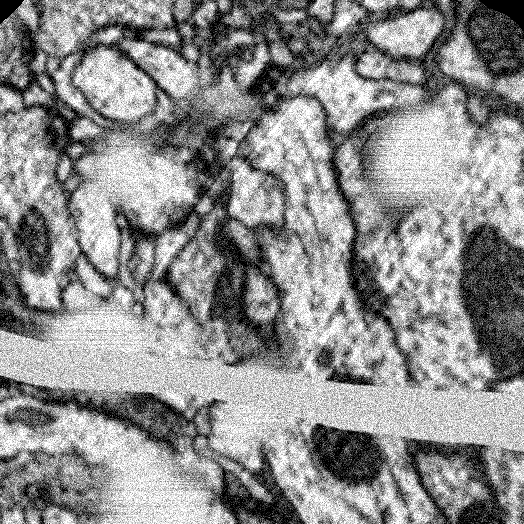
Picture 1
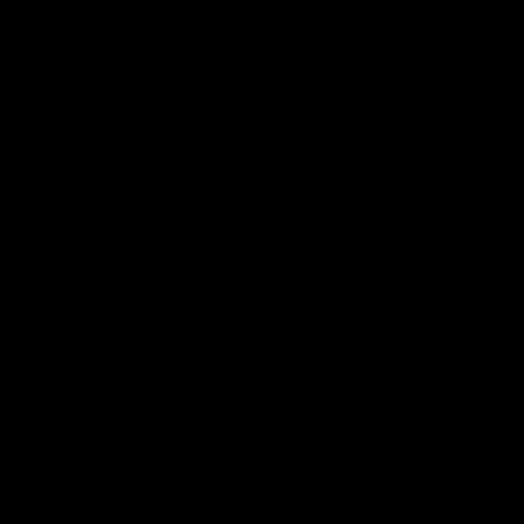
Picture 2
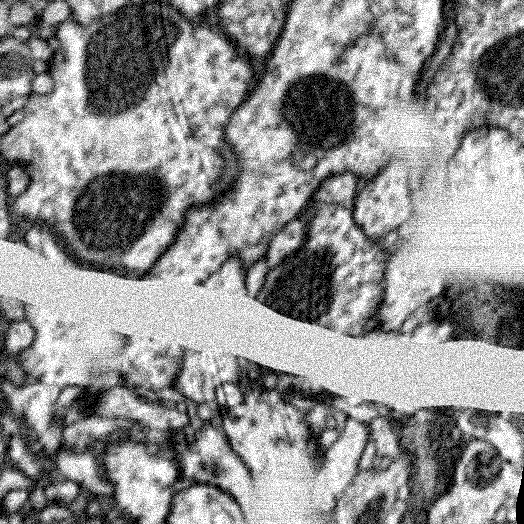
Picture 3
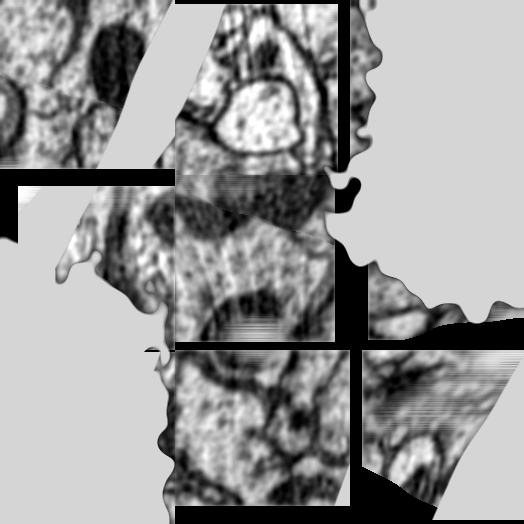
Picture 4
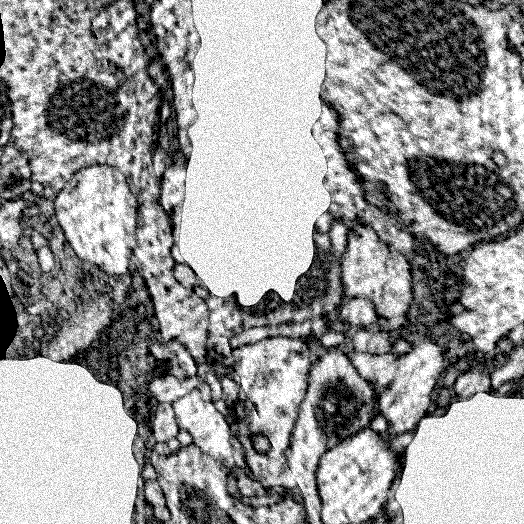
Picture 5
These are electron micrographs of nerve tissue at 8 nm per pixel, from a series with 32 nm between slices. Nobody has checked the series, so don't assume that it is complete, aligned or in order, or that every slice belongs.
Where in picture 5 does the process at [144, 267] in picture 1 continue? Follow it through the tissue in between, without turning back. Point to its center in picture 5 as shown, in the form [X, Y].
[231, 390]

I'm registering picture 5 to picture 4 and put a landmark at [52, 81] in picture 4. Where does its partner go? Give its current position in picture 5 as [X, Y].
[335, 108]

